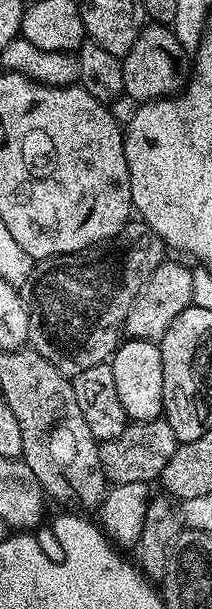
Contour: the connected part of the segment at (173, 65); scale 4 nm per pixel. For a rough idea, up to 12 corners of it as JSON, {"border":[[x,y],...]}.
{"border":[[150,22],[121,59],[134,104],[167,99],[191,75],[172,26]]}

